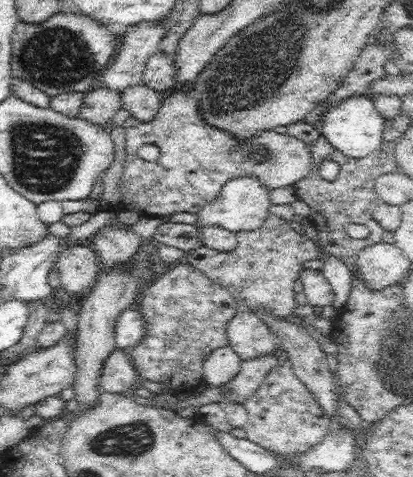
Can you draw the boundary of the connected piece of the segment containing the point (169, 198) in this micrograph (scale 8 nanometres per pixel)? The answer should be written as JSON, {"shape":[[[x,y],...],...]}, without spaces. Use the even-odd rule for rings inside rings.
{"shape":[[[185,92],[170,93],[164,97],[162,106],[156,116],[149,122],[143,122],[129,116],[122,127],[125,130],[125,154],[123,175],[121,175],[121,203],[114,211],[137,211],[144,216],[164,216],[180,211],[198,214],[203,207],[212,203],[222,191],[225,183],[233,177],[252,175],[258,177],[267,190],[293,186],[297,181],[307,177],[312,169],[313,157],[310,146],[305,142],[286,135],[279,135],[273,130],[263,131],[259,137],[251,137],[247,141],[238,141],[231,133],[206,123],[199,114],[199,104],[195,98]],[[144,143],[152,143],[159,147],[161,156],[157,161],[144,161],[138,151]]]}

